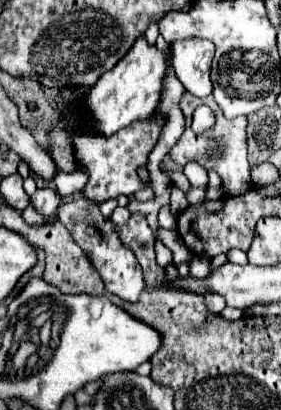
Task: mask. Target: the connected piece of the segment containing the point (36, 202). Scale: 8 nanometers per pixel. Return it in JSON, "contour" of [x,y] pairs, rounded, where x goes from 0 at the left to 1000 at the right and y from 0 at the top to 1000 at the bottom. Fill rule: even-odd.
{"contour":[[[132,461],[125,476],[110,480],[110,500],[167,534],[181,524],[196,524],[203,505],[217,495],[217,480],[189,466],[189,461]]]}

